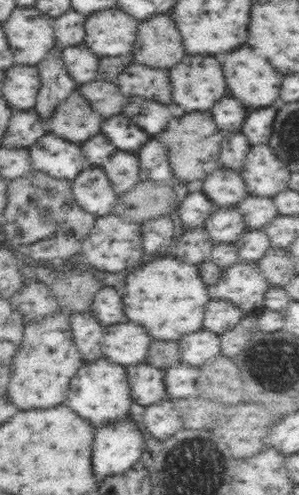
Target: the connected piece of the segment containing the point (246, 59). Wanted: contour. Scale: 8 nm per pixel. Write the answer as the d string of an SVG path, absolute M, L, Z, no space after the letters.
M239 47L237 51L231 53L223 53L223 55L215 55L219 59L219 63L223 65L225 71L225 79L227 79L227 87L229 93L239 99L243 105L247 107L267 107L273 101L279 99L279 89L281 89L281 81L283 75L279 75L265 57L257 55L251 47Z

